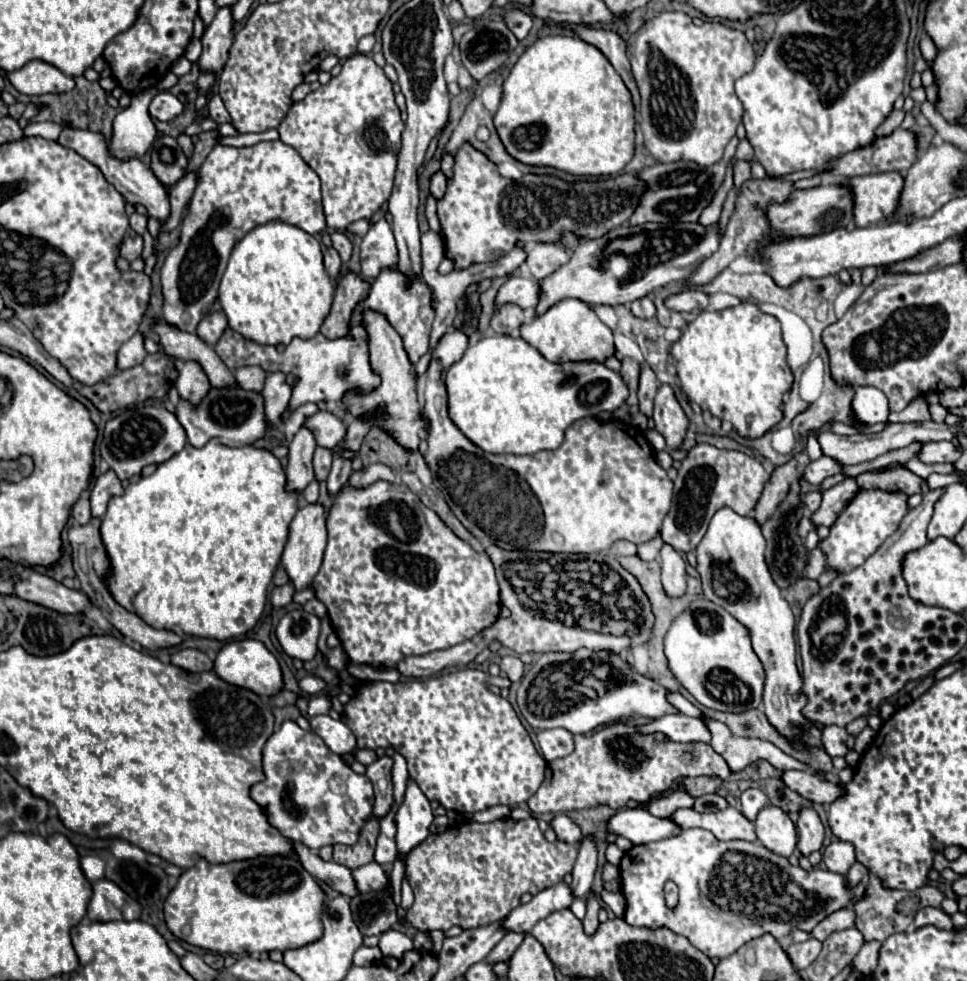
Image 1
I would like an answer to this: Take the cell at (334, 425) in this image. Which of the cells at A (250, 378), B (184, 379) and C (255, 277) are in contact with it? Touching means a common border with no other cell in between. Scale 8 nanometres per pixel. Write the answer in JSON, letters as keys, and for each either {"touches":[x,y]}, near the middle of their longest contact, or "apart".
{"A":"apart","B":"apart","C":"apart"}

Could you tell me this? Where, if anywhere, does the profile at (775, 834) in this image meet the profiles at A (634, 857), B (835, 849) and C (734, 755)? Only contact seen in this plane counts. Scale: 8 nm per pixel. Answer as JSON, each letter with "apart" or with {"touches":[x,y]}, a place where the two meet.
{"A":{"touches":[771,850]},"B":"apart","C":"apart"}

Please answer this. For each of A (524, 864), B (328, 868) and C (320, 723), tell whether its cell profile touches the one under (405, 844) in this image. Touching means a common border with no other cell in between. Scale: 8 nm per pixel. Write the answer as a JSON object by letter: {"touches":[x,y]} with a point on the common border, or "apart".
{"A":{"touches":[416,845]},"B":"apart","C":"apart"}

